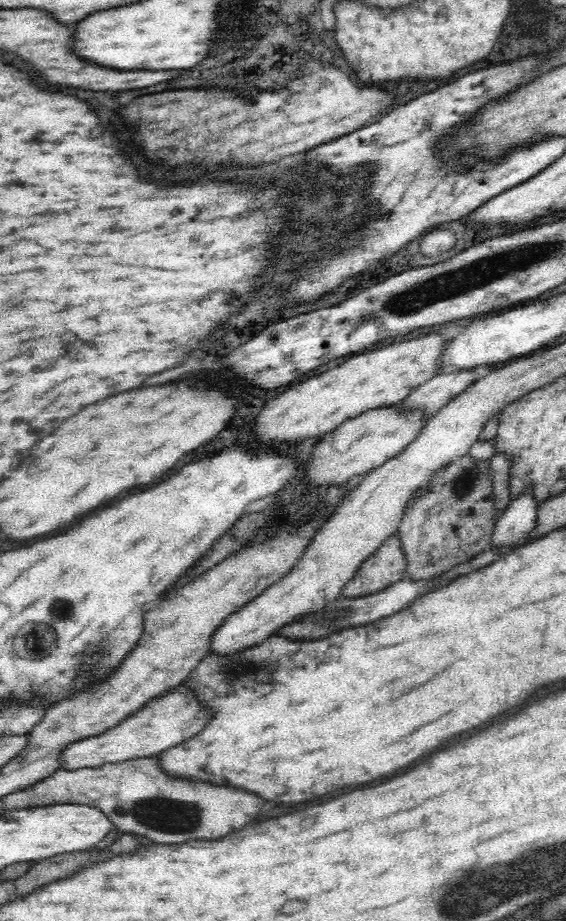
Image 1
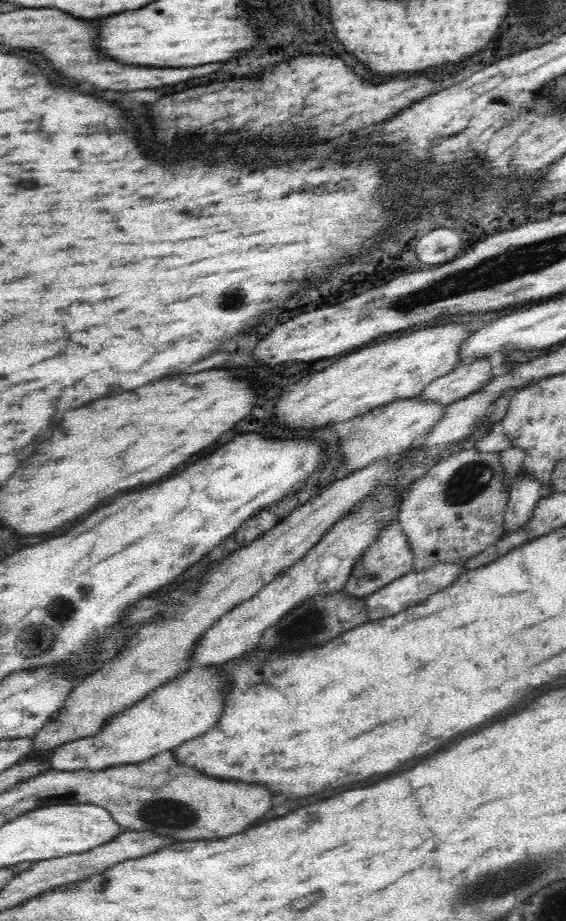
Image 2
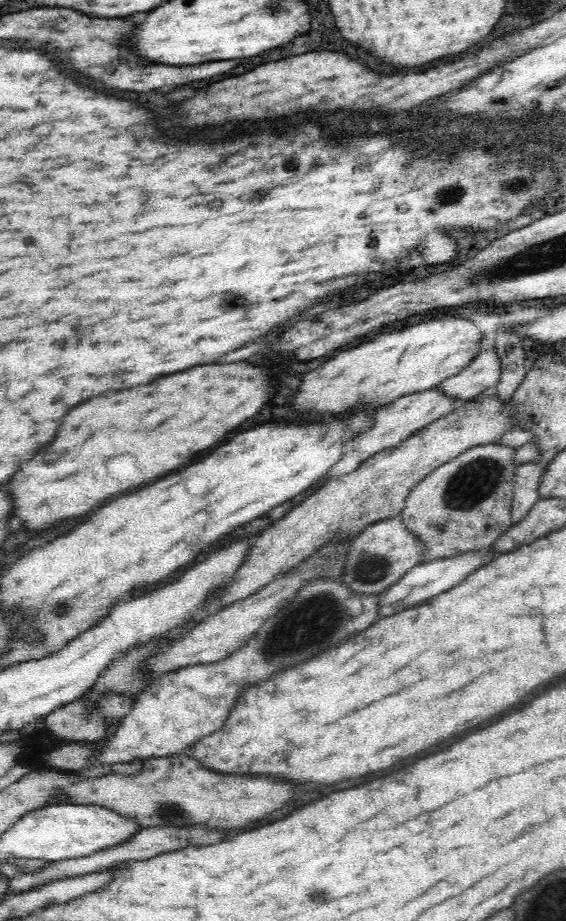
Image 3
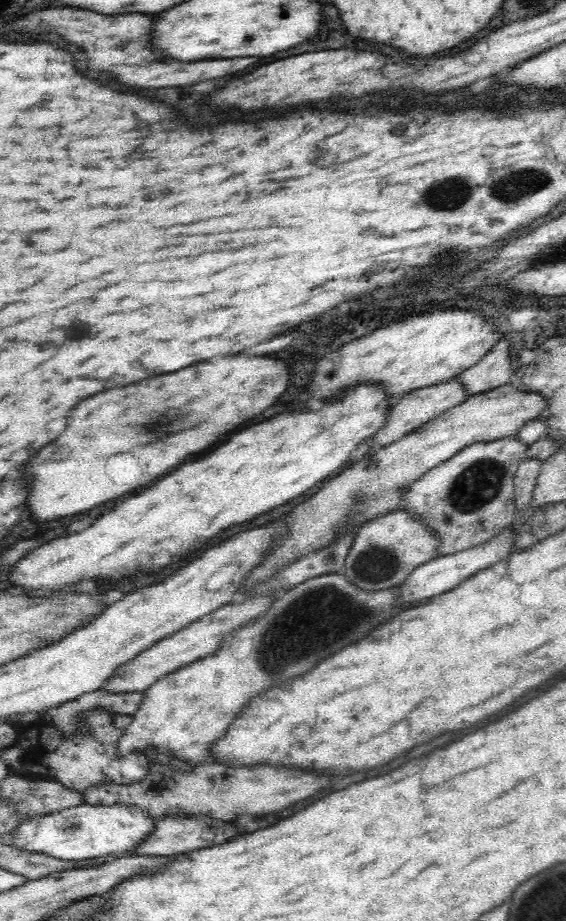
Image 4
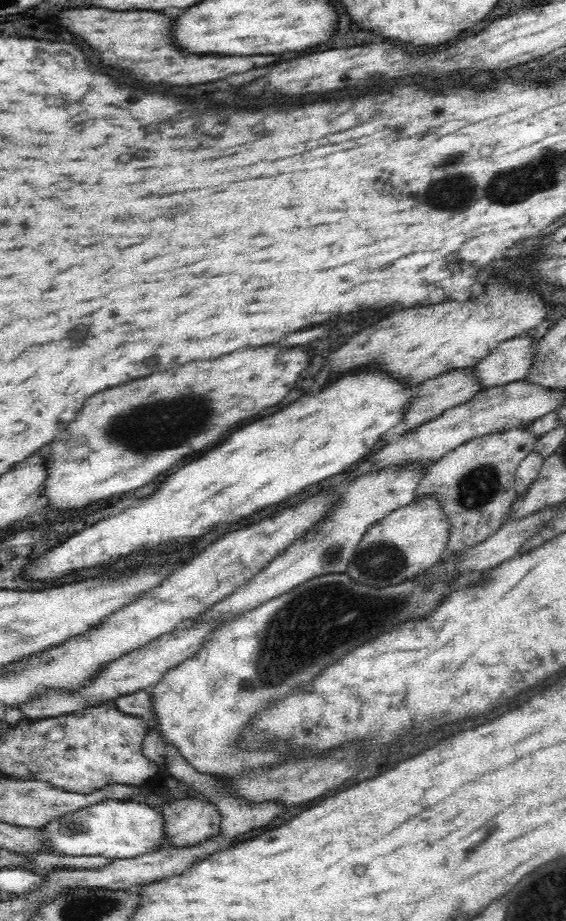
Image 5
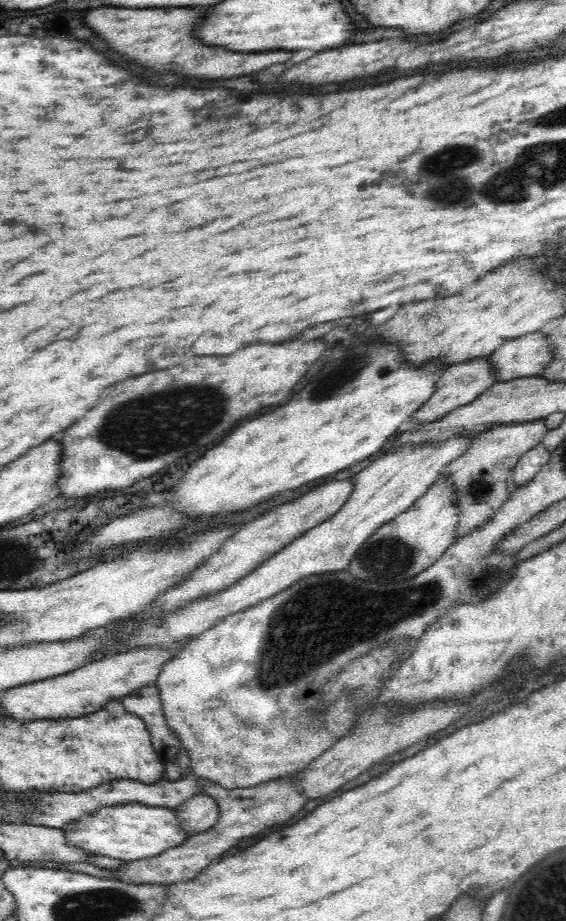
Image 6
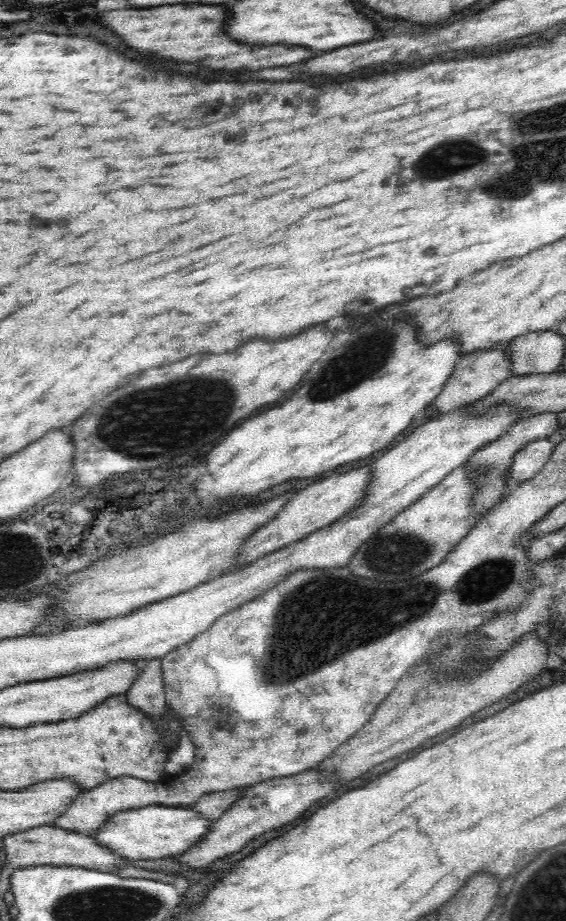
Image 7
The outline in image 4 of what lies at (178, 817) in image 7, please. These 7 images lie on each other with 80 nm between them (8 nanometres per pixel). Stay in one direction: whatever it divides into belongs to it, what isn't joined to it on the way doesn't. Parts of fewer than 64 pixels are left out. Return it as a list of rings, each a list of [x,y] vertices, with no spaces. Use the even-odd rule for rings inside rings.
[[[88,804],[53,812],[45,817],[36,817],[18,824],[11,832],[7,844],[23,848],[30,852],[43,852],[60,860],[84,860],[84,858],[99,858],[124,856],[132,854],[152,830],[155,822],[147,812],[135,806]]]

